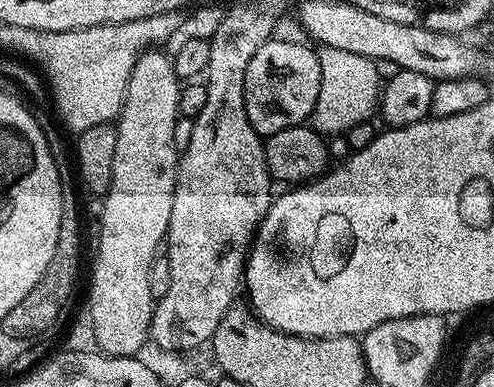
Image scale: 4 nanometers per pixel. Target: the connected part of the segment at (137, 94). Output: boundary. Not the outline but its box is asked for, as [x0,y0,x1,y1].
[88,49,182,358]

